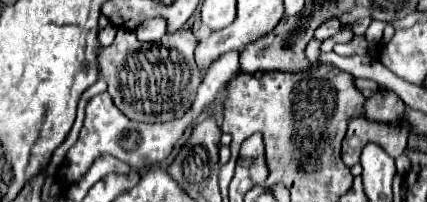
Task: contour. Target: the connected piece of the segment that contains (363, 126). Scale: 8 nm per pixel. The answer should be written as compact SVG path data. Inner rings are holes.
M356 116L348 124L348 132L342 142L342 160L346 166L354 166L360 160L360 152L366 142L380 142L392 158L398 158L404 154L408 136L410 132L400 124L374 122L364 116Z

